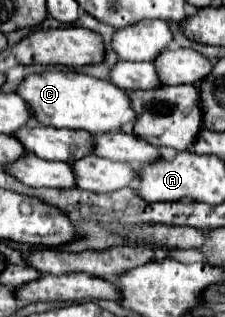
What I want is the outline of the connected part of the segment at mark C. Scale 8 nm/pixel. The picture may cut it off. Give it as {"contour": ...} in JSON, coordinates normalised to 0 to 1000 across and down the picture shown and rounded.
{"contour":[[[191,227],[138,233],[93,259],[76,297],[129,328],[164,385],[244,404],[387,410],[404,423],[538,410],[556,391],[600,379],[582,309],[564,284],[520,278],[484,252],[440,252],[342,227]]]}

